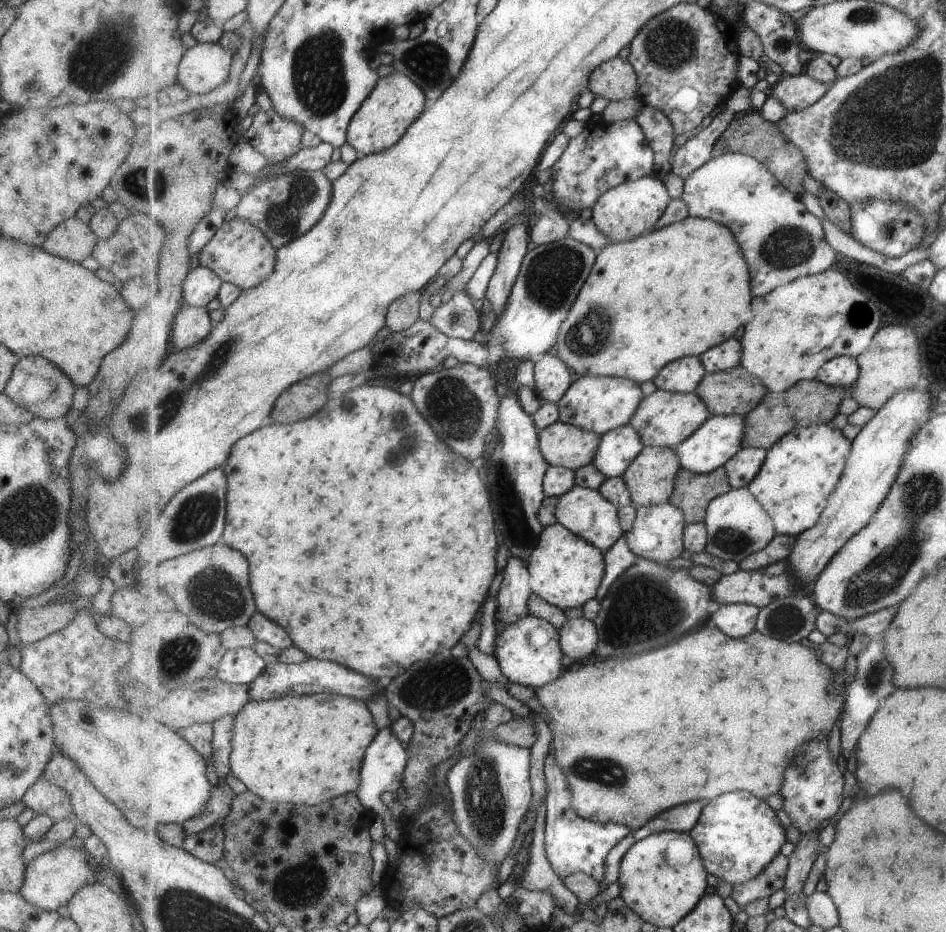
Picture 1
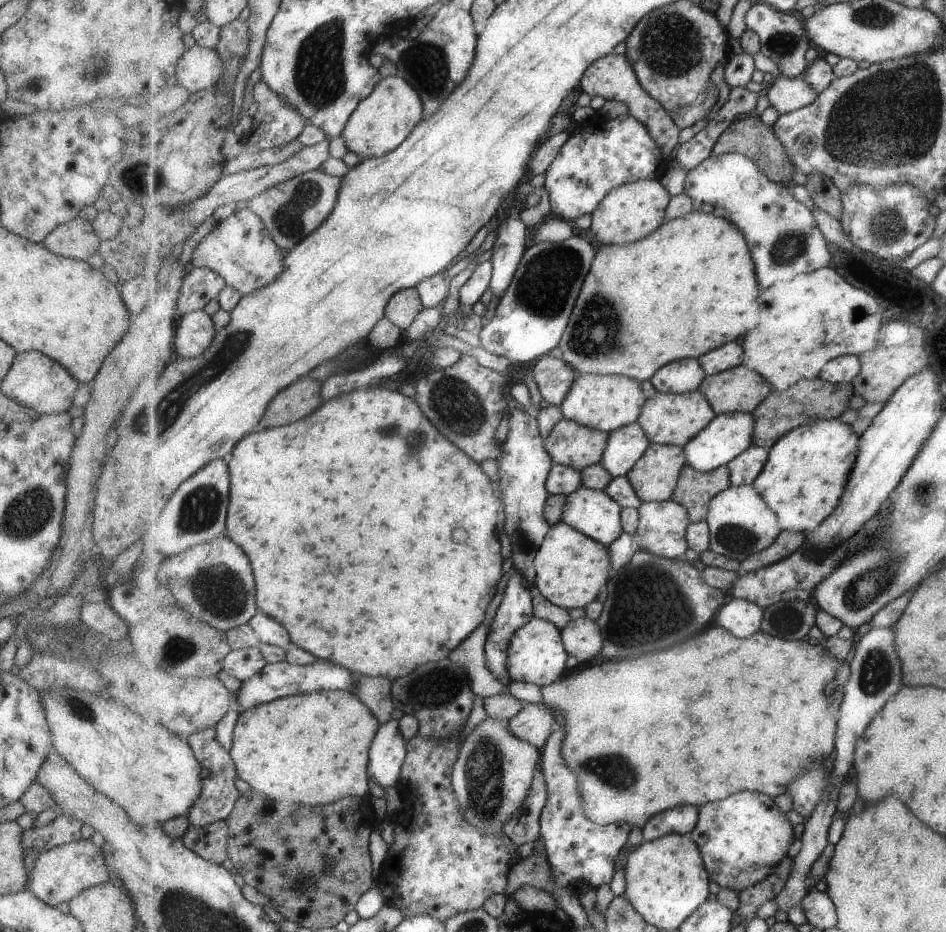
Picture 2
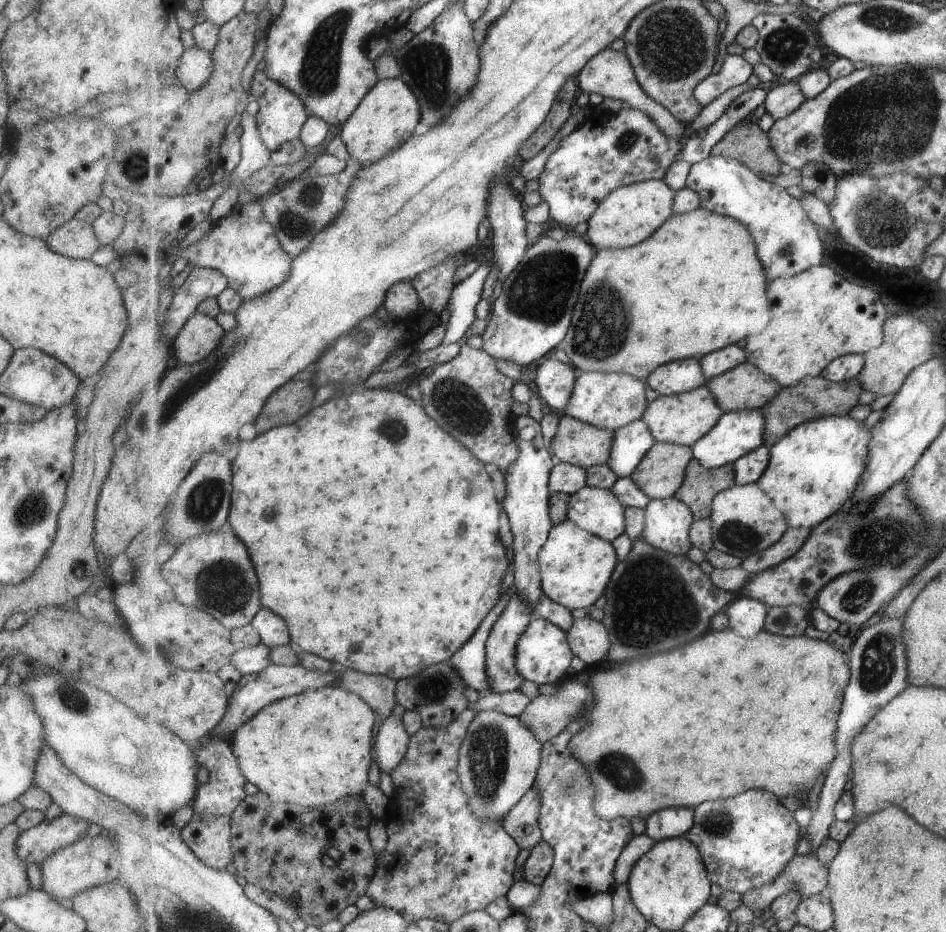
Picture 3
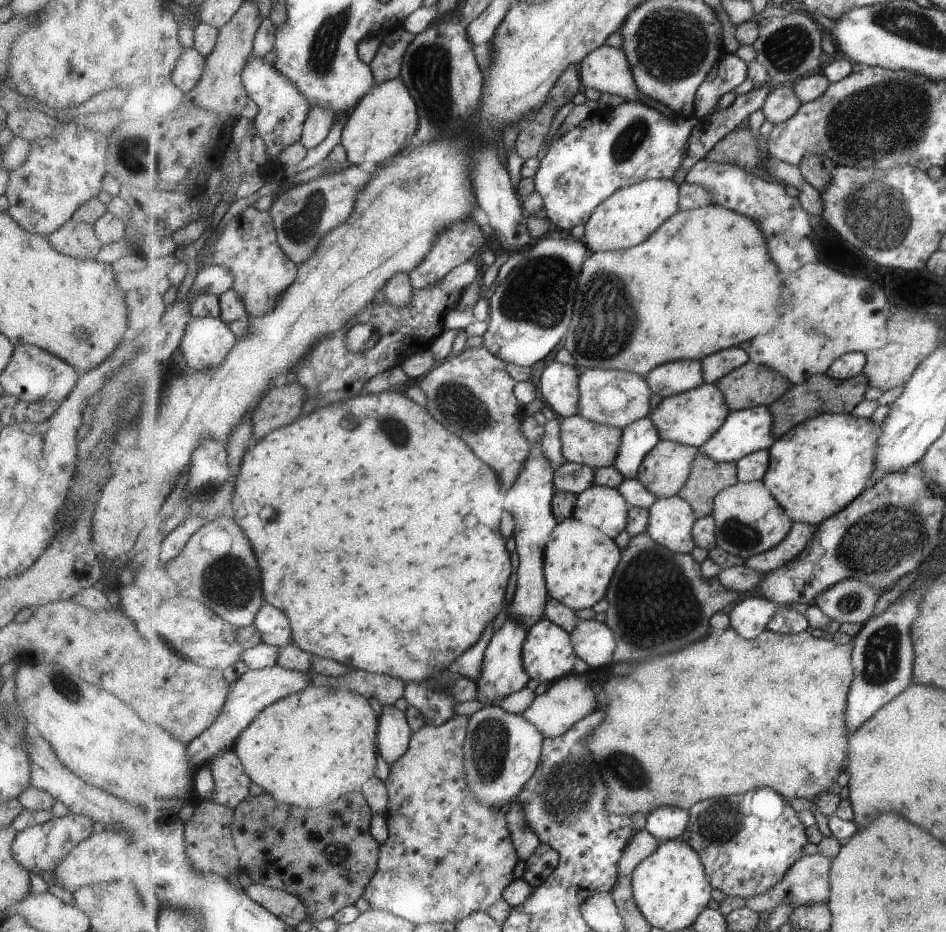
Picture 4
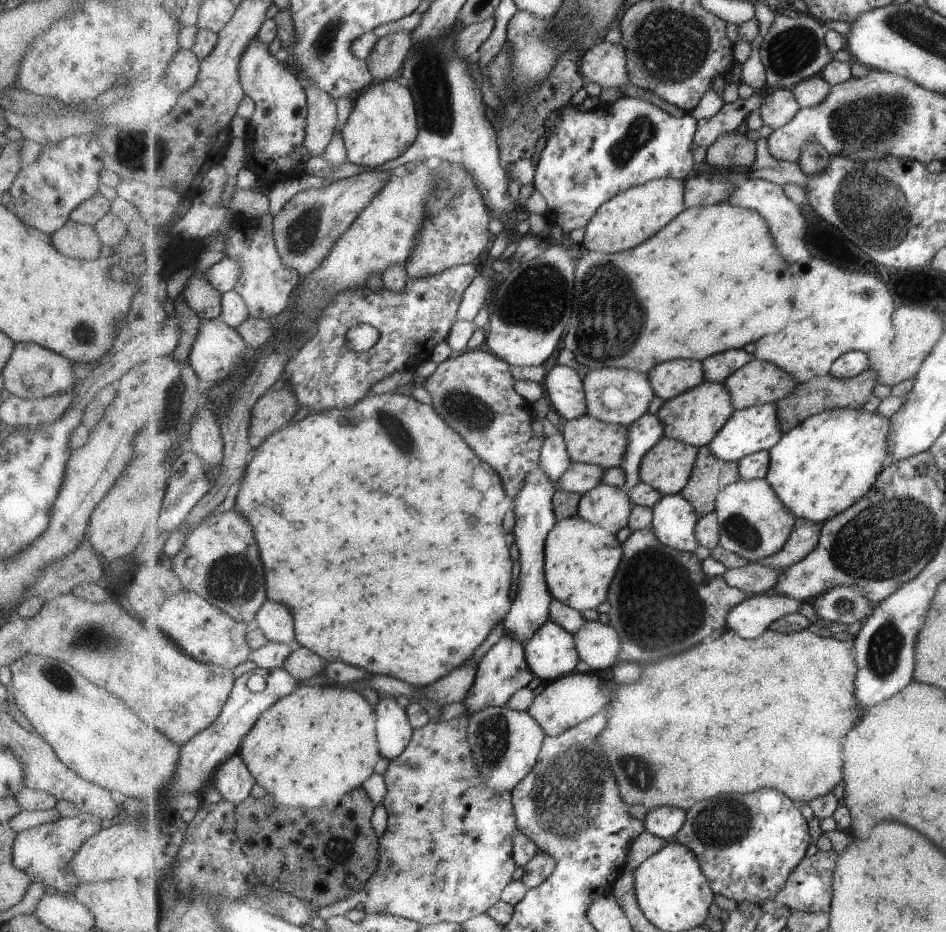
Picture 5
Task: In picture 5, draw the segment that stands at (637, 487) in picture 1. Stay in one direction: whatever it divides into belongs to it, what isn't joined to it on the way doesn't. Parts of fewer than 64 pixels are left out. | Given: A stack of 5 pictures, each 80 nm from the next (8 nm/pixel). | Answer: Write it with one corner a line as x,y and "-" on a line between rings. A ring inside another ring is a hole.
663,437
644,457
640,477
664,495
681,493
691,478
700,447

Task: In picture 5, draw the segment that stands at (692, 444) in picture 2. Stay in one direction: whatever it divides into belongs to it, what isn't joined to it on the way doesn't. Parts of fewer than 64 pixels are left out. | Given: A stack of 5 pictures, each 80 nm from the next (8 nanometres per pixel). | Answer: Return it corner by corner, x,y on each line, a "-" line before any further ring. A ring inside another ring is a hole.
765,403
746,409
737,409
709,447
720,459
740,461
750,454
770,451
782,439
783,435
778,417
778,404

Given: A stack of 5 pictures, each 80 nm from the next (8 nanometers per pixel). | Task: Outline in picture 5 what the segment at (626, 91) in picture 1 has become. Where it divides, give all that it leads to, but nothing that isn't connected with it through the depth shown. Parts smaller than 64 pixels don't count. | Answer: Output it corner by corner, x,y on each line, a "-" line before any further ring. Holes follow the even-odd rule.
602,40
599,43
595,43
583,54
580,69
585,79
598,82
602,84
604,88
619,88
619,86
623,86
625,82
630,81
626,48
621,42
609,43

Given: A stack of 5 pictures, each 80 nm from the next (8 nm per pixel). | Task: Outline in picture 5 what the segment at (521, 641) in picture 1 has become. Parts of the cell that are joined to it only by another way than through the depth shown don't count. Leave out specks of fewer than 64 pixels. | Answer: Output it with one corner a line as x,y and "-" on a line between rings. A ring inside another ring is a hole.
551,620
525,645
530,669
546,684
575,672
582,659
574,635

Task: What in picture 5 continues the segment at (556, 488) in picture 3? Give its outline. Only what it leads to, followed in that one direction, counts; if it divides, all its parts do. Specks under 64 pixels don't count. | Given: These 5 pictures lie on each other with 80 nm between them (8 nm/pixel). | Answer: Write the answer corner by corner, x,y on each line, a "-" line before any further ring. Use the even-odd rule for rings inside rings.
572,461
570,469
558,480
557,487
584,495
602,482
605,471
602,466

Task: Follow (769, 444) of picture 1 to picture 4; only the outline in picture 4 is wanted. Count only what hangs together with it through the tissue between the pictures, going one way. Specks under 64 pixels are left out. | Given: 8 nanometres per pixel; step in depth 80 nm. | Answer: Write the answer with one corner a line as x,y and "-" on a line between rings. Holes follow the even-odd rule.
865,372
845,380
835,379
827,374
813,375
805,383
793,385
785,395
769,406
774,414
774,437
777,440
785,436
794,426
821,413
852,413
871,388
870,378

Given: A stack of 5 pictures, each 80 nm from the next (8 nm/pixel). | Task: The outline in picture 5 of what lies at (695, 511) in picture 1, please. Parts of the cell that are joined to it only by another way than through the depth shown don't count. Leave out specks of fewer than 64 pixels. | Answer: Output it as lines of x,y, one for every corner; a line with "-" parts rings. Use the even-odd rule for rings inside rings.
703,447
681,494
694,504
698,513
706,515
716,510
719,493
740,480
740,461
720,459
711,447

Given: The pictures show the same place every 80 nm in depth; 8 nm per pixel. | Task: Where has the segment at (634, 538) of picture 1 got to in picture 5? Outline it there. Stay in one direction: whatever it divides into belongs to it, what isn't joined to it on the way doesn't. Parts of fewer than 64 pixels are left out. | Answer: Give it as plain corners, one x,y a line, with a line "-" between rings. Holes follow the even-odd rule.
681,493
665,495
654,507
651,526
660,541
680,551
695,553
700,542
696,535
703,514
695,510

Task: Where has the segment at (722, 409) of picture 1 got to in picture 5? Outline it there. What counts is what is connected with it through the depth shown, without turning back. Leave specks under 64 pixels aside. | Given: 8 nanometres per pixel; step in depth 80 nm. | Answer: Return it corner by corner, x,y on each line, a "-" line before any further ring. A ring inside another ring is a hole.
753,359
725,382
731,391
736,409
755,405
777,403
789,396
797,387
798,380
790,372
775,363

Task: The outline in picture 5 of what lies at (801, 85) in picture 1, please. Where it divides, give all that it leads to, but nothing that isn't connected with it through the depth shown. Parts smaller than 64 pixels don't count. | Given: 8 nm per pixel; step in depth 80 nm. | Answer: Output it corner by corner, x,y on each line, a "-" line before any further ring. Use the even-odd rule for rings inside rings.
775,89
764,98
759,114
763,124
775,130
790,123
800,109
800,104
792,90

